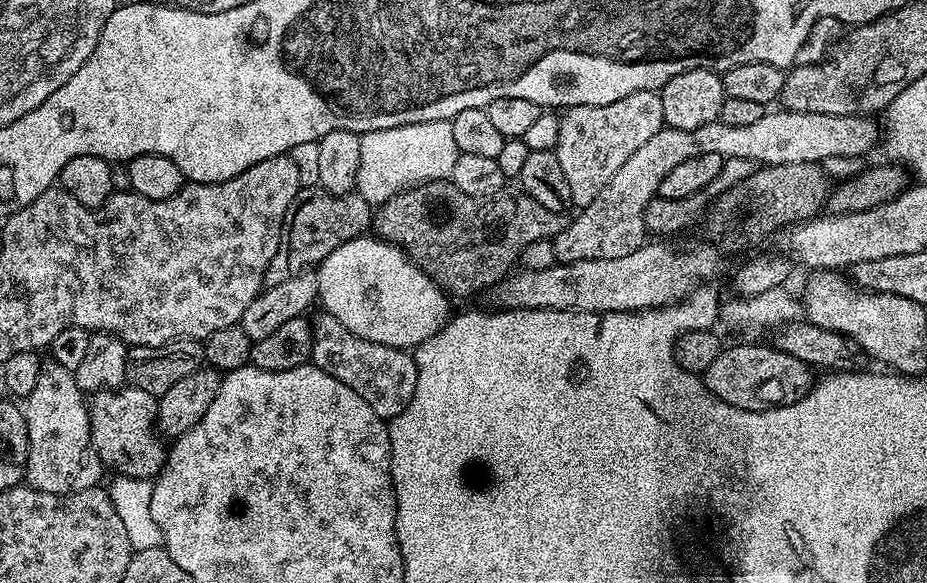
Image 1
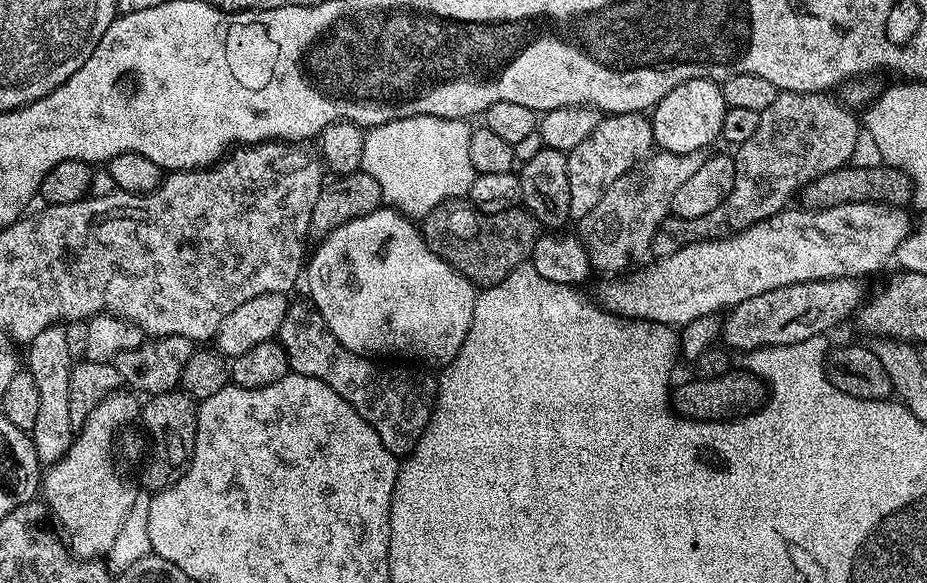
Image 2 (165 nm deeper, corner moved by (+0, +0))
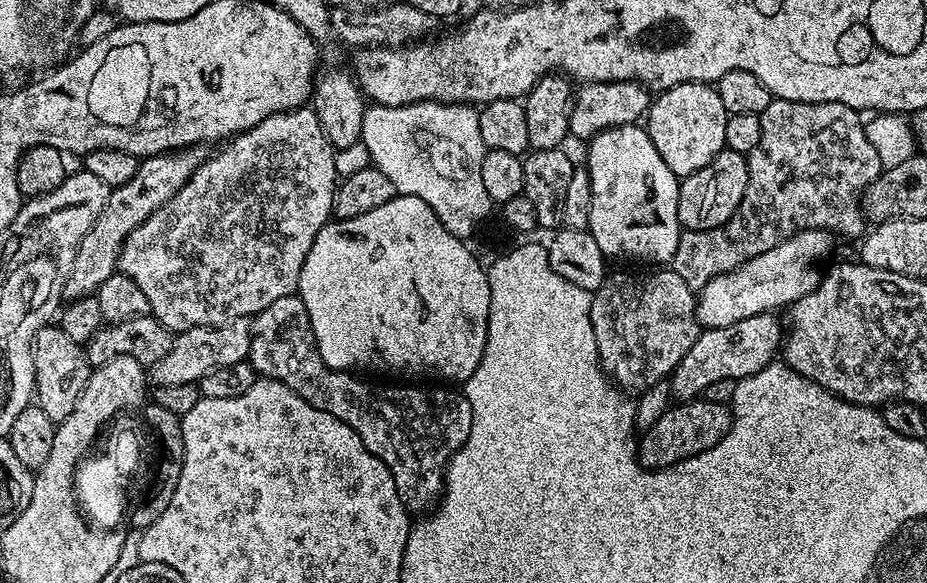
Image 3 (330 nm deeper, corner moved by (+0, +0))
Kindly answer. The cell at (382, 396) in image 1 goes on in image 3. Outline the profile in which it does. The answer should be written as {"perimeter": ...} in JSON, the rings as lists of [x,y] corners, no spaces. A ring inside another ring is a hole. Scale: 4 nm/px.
{"perimeter":[[[293,294],[286,298],[277,298],[276,301],[270,302],[270,306],[266,306],[266,310],[262,310],[251,321],[251,326],[252,341],[250,342],[247,361],[251,364],[257,377],[277,380],[286,386],[290,386],[303,400],[310,402],[310,406],[314,406],[318,410],[326,410],[326,414],[334,414],[334,418],[346,422],[346,426],[353,428],[358,434],[358,438],[362,438],[366,450],[370,450],[370,454],[374,454],[378,458],[382,458],[382,462],[386,462],[390,474],[394,474],[394,486],[398,486],[398,498],[402,498],[402,502],[409,513],[424,514],[429,510],[435,509],[438,503],[438,497],[444,490],[445,465],[452,459],[452,455],[463,446],[466,442],[466,438],[470,434],[472,411],[470,410],[470,402],[464,397],[463,391],[456,390],[456,392],[451,392],[451,390],[448,389],[451,387],[448,386],[436,386],[440,388],[391,388],[388,384],[367,384],[366,381],[359,380],[359,378],[356,377],[359,375],[353,374],[352,372],[335,372],[333,368],[328,368],[326,362],[322,362],[322,358],[318,354],[314,330],[310,326],[310,314],[306,314],[306,306],[302,302],[302,298],[299,294]]]}

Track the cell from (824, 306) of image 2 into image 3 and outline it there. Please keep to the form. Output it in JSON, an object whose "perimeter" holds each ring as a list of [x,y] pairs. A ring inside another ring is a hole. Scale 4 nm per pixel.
{"perimeter":[[[763,312],[754,318],[742,318],[742,322],[730,322],[730,326],[704,328],[700,337],[686,350],[686,358],[678,362],[672,371],[670,383],[677,401],[695,400],[713,382],[738,381],[750,374],[758,374],[767,364],[777,359],[782,348],[782,320],[779,315]]]}

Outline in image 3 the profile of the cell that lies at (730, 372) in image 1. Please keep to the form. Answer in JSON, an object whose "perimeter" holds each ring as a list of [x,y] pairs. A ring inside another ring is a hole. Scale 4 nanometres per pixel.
{"perimeter":[[[703,398],[673,403],[672,407],[666,410],[666,414],[662,414],[662,418],[658,418],[658,422],[654,422],[654,426],[650,426],[650,430],[646,430],[639,437],[640,465],[649,470],[669,468],[694,454],[702,454],[718,446],[718,442],[726,438],[731,425],[732,409],[729,405]]]}

